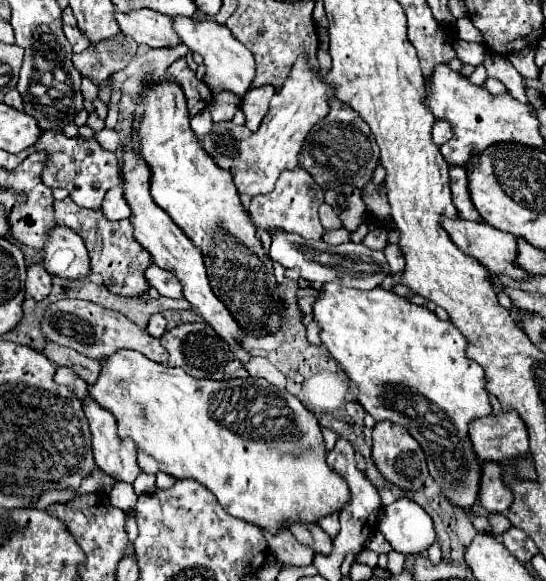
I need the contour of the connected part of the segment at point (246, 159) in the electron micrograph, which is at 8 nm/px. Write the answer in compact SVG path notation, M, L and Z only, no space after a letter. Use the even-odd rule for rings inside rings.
M300 57L282 89L274 93L270 109L256 133L244 125L240 127L232 121L222 121L212 125L212 131L200 139L200 145L220 169L232 173L240 195L266 195L274 189L274 183L282 171L298 167L298 153L304 137L320 119L328 115L328 99L332 97L334 93L324 83L324 73L310 71L308 61Z

